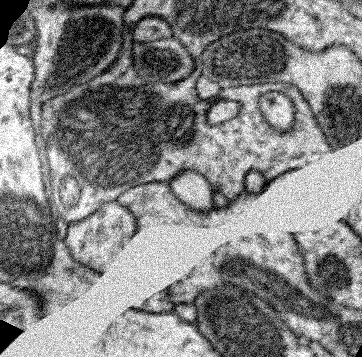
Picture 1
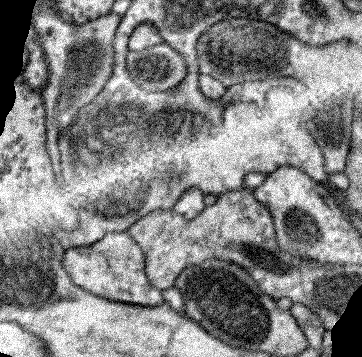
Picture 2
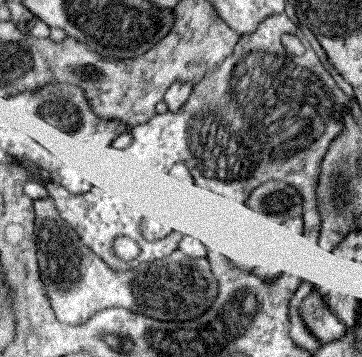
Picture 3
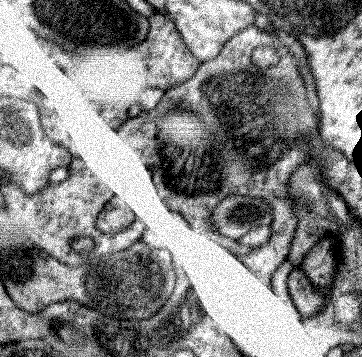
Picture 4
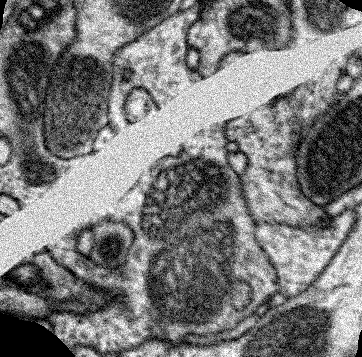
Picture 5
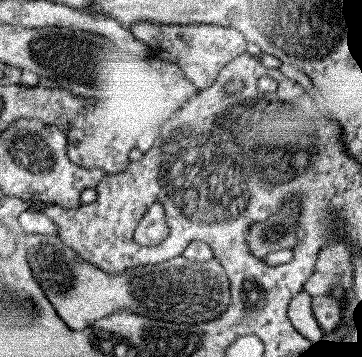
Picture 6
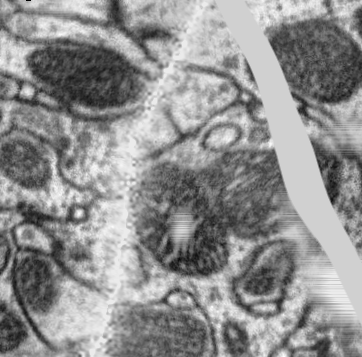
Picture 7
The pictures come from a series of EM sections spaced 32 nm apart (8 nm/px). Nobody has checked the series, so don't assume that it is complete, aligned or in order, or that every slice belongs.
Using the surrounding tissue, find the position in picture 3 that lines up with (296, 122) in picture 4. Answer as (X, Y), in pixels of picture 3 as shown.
(334, 100)

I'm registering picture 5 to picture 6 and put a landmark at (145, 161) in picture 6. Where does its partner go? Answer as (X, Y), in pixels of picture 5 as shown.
(220, 151)

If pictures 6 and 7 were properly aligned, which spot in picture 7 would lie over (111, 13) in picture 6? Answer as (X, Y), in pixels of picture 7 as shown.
(125, 28)

